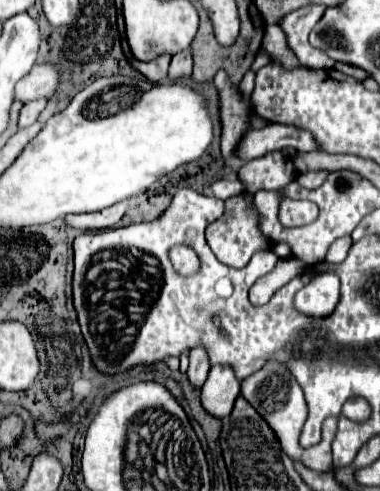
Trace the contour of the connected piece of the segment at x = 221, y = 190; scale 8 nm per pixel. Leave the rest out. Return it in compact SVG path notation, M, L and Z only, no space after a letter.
M221 179L221 181L217 181L217 183L211 185L211 191L213 191L213 195L215 195L217 199L223 199L223 201L225 201L225 199L229 199L229 197L247 193L247 187L245 187L241 181L225 181L225 179Z

